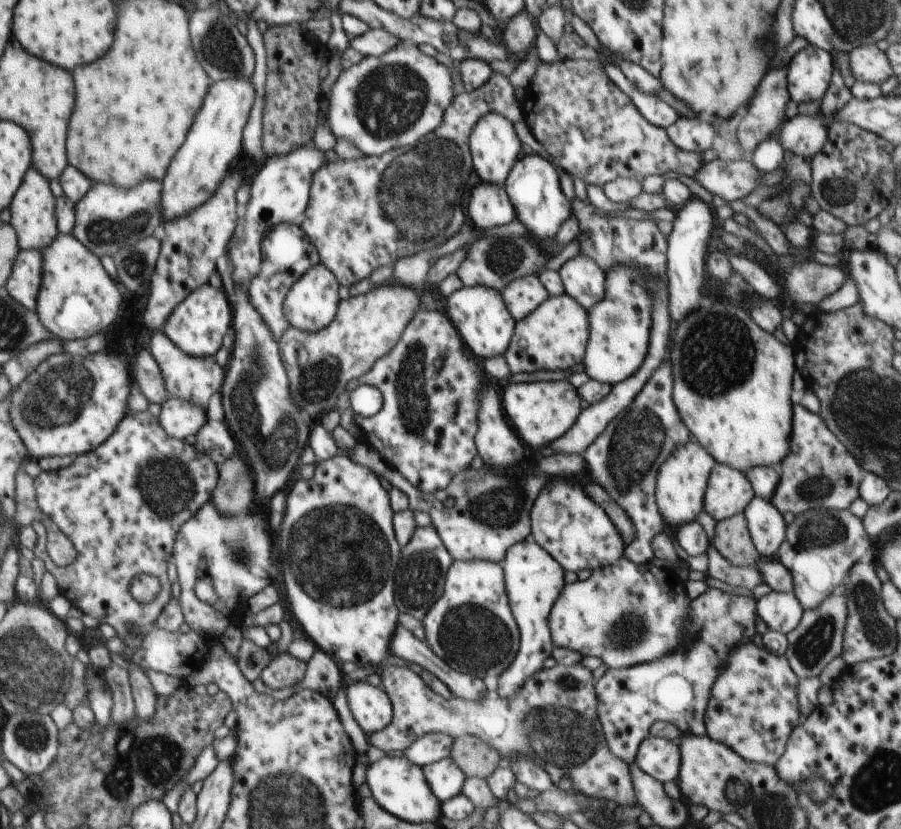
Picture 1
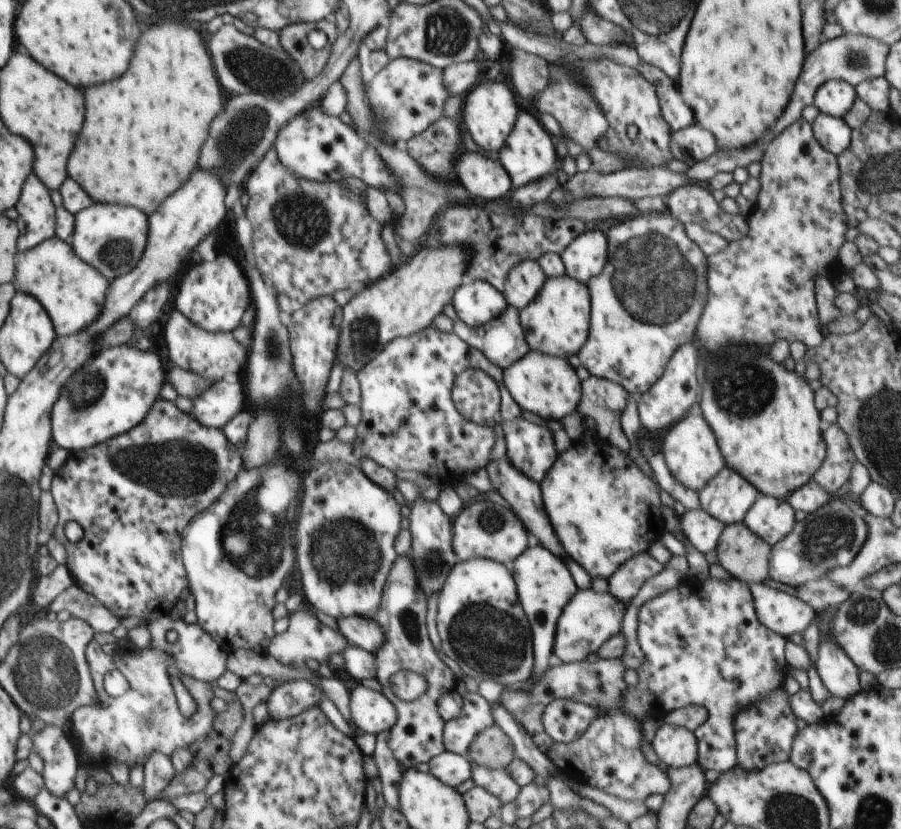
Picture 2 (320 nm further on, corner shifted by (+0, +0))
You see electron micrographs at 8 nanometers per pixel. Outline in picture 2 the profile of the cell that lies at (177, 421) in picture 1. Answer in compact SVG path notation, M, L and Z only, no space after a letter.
M224 380L212 384L206 392L192 399L191 415L206 428L222 429L238 412L246 408L241 381L229 384Z

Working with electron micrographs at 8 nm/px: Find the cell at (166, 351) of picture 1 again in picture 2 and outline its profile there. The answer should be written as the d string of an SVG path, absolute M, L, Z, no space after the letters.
M175 308L166 324L164 338L166 338L168 357L176 367L194 372L196 376L204 376L206 380L212 380L213 383L224 380L226 374L240 372L248 360L248 347L242 346L232 336L232 332L206 332L196 324L192 324Z

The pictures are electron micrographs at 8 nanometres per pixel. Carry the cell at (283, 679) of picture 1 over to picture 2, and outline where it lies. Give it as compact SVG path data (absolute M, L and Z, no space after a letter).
M295 679L272 689L267 701L269 719L285 720L317 706L323 692L305 679Z

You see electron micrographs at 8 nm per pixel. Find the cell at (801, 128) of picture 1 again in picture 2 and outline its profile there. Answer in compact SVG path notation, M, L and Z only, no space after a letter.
M821 113L811 125L816 142L831 154L838 156L850 146L853 130L843 119Z

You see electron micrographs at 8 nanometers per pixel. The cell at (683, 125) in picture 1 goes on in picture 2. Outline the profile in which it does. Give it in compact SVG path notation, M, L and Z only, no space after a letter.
M694 123L687 128L672 132L671 148L673 159L688 164L706 160L718 150L712 132Z

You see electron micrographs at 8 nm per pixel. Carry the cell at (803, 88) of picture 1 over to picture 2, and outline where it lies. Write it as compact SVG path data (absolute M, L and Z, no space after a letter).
M837 79L826 80L814 92L813 105L820 110L820 113L842 120L857 98L854 88L848 82Z

